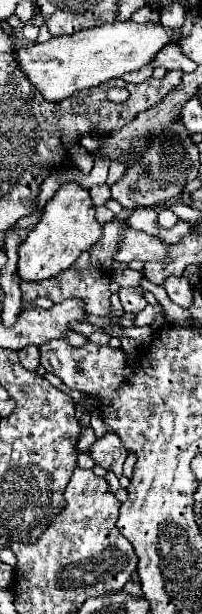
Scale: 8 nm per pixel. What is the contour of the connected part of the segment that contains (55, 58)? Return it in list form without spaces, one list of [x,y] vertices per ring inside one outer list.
[[[132,20],[106,22],[70,36],[56,36],[44,44],[28,44],[16,50],[20,68],[28,74],[30,82],[44,94],[46,100],[64,100],[74,92],[98,86],[110,78],[124,76],[126,72],[140,70],[150,64],[154,56],[170,42],[182,38],[180,30],[170,36],[162,24],[136,24]]]

